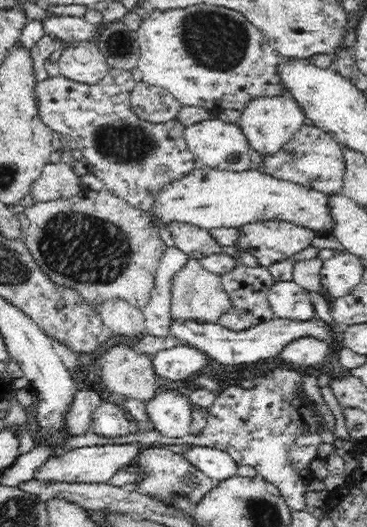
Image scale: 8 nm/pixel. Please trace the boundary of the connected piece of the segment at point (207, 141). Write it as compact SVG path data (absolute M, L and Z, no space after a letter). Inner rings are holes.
M218 118L200 121L185 128L184 138L194 159L199 159L199 163L211 169L239 172L253 166L245 136L238 124L225 123Z

